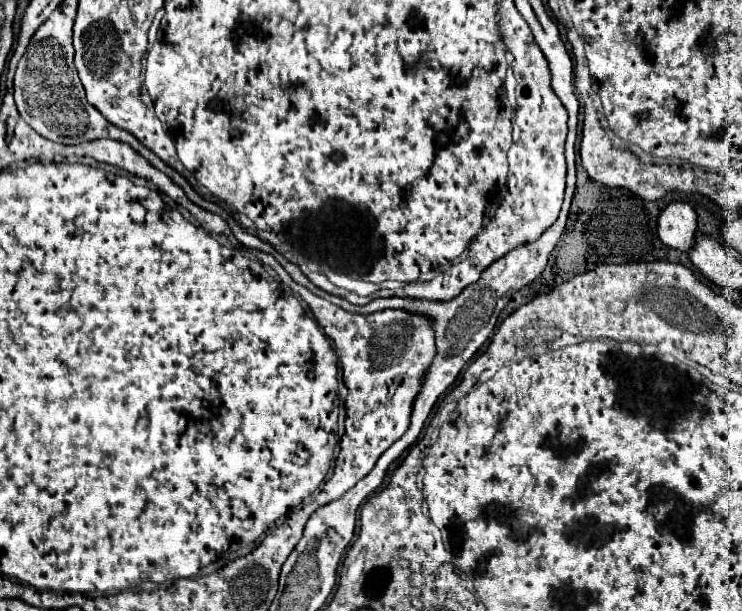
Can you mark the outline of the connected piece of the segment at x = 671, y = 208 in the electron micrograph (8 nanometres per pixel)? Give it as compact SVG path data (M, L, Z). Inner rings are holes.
M670 203L658 217L660 241L676 251L688 253L696 239L696 213L690 203Z

